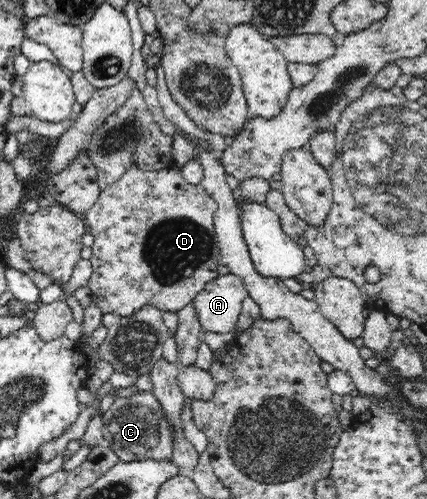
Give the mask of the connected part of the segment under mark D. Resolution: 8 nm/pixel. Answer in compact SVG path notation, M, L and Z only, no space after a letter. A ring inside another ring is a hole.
M132 166L126 172L123 172L118 180L108 184L102 190L95 206L92 206L90 210L81 215L86 223L88 232L94 236L93 245L91 246L92 254L89 258L93 273L86 282L90 287L93 303L103 313L112 312L118 316L125 317L132 316L142 306L146 305L154 305L163 312L167 310L177 312L177 310L192 302L198 292L204 290L204 286L218 276L216 268L218 268L220 260L220 249L218 248L218 239L214 230L214 213L218 211L218 208L218 204L203 190L201 184L196 186L188 184L184 177L182 178L182 173L180 174L180 172L172 172L172 170L145 171L138 166Z

